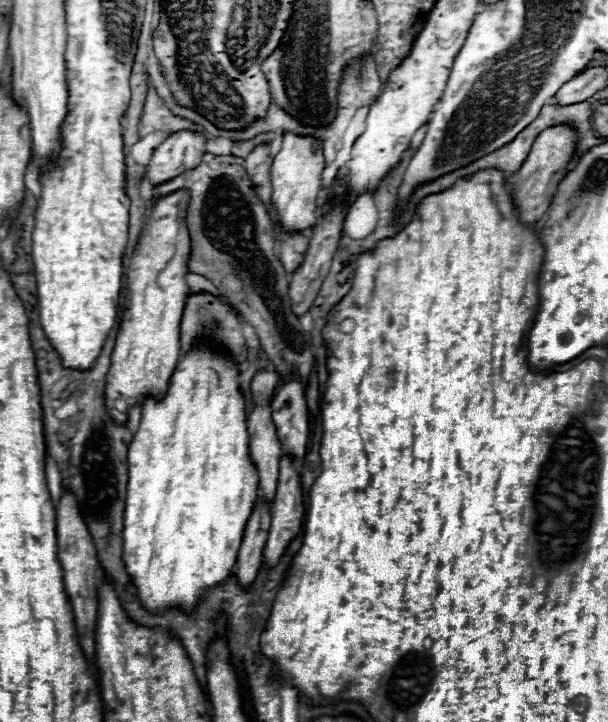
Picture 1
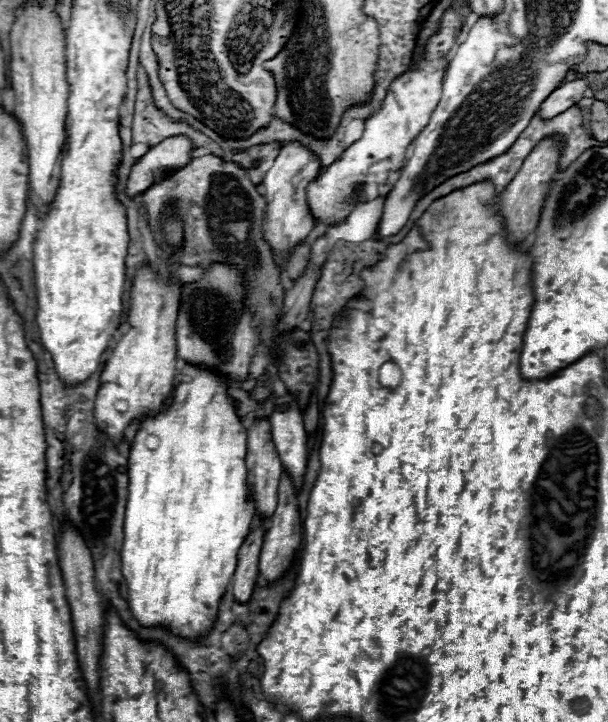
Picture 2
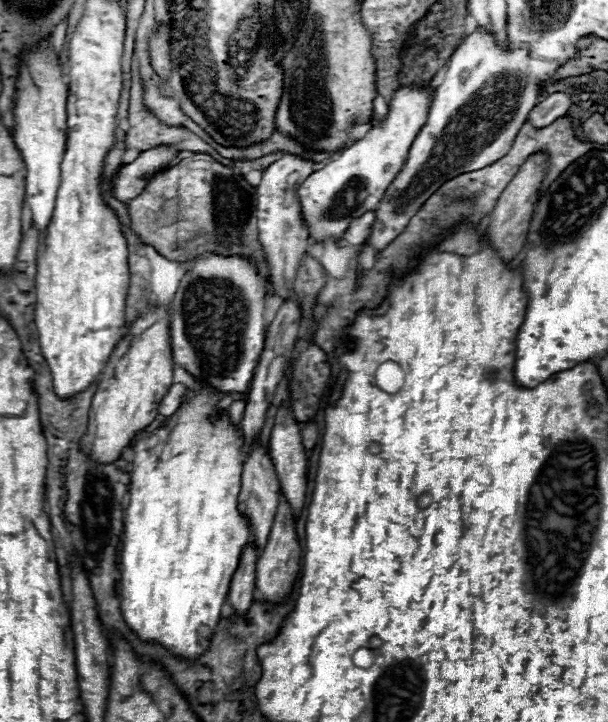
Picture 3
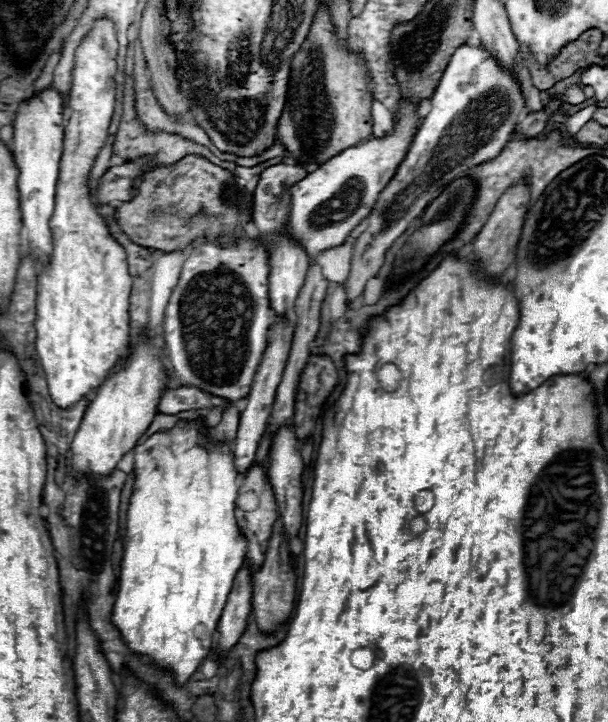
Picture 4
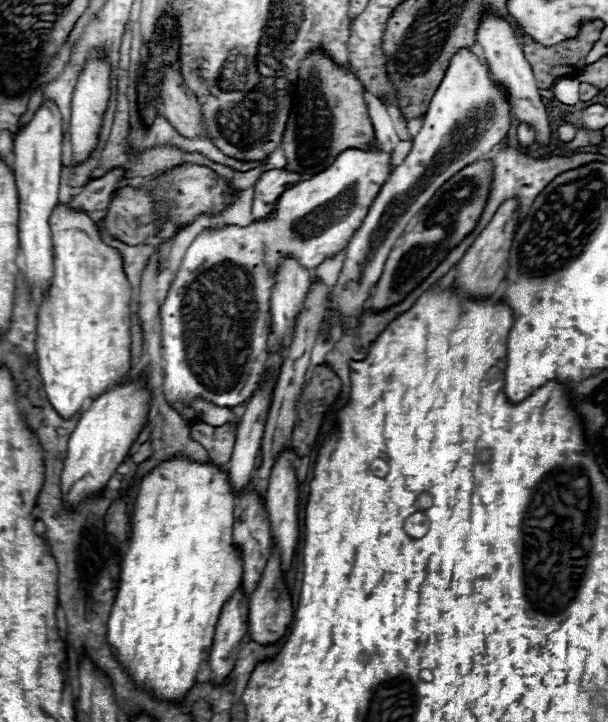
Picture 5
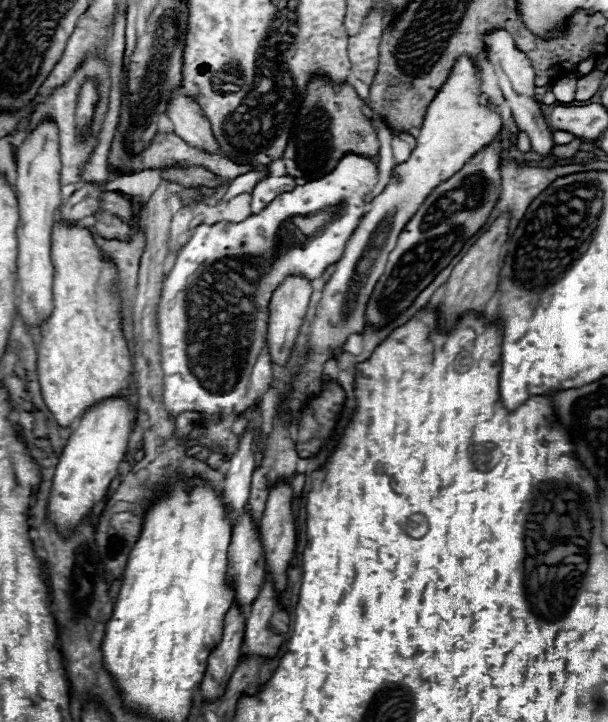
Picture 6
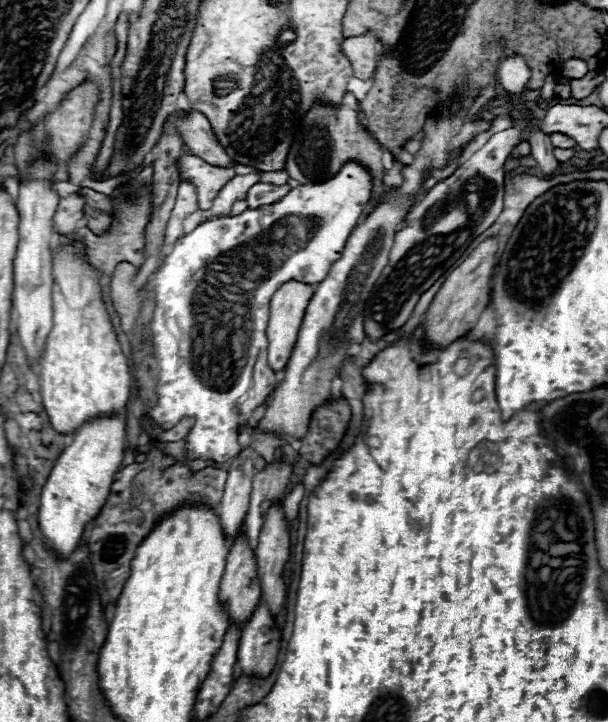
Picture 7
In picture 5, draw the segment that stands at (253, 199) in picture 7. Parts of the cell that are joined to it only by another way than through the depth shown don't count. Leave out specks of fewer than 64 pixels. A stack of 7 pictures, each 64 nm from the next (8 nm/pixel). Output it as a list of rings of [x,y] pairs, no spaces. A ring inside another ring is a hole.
[[[288,168],[264,172],[254,186],[254,202],[252,202],[254,220],[268,218],[274,212],[276,202],[282,196],[282,192],[298,184],[300,178],[302,176],[298,172],[290,172]]]

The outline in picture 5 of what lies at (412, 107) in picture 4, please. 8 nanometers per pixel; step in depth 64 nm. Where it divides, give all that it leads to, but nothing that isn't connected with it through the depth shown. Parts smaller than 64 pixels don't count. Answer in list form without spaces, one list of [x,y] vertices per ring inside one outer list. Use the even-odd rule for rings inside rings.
[[[348,148],[334,160],[334,164],[330,164],[330,168],[286,190],[272,220],[254,222],[246,228],[230,224],[216,230],[202,230],[194,238],[160,308],[162,346],[166,360],[164,396],[168,402],[178,402],[176,408],[180,408],[180,402],[190,402],[196,396],[230,408],[240,402],[248,402],[266,372],[266,362],[270,356],[270,314],[266,314],[266,310],[278,264],[284,256],[294,256],[308,270],[316,270],[318,264],[322,264],[330,254],[344,250],[356,228],[360,228],[362,220],[366,218],[392,168],[392,154],[380,148]]]

